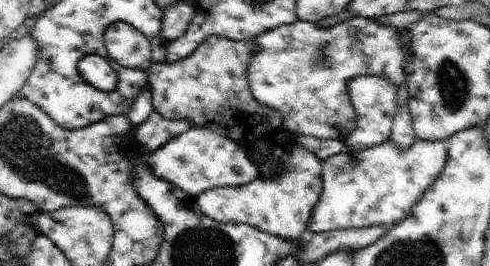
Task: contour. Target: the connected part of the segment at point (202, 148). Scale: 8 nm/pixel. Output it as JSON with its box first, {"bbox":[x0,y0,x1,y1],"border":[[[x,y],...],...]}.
{"bbox":[142,127,261,199],"border":[[[190,127],[150,155],[144,153],[142,156],[146,166],[152,170],[152,176],[172,182],[186,197],[192,199],[213,188],[244,187],[261,177],[260,170],[242,150],[242,146],[238,146],[234,139],[218,136],[208,128]]]}

